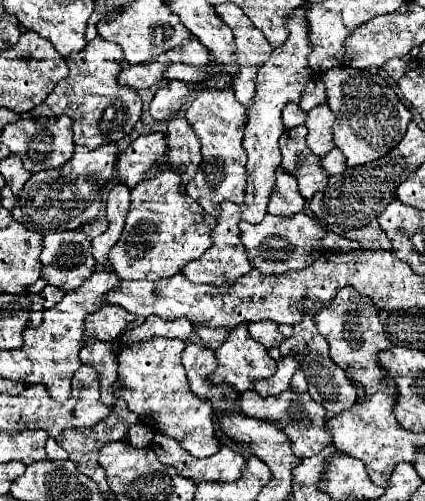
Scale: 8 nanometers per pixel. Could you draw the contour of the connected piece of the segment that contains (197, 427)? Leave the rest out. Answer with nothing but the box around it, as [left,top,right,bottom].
[118,337,218,457]

